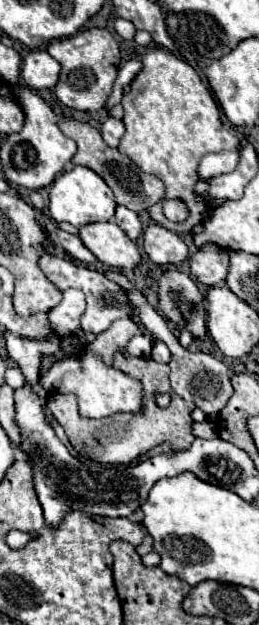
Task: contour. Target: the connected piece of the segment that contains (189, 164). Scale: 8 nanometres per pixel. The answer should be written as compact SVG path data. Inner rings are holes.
M149 46L145 50L129 50L129 56L141 60L143 68L129 84L121 100L125 108L125 134L119 142L119 152L127 154L143 172L161 178L165 186L165 198L177 198L185 202L189 212L185 222L167 220L161 202L147 208L153 222L177 234L185 234L211 214L211 206L207 202L201 202L201 198L193 192L199 180L199 160L209 152L237 150L239 138L223 128L221 114L211 92L187 62L155 46Z

